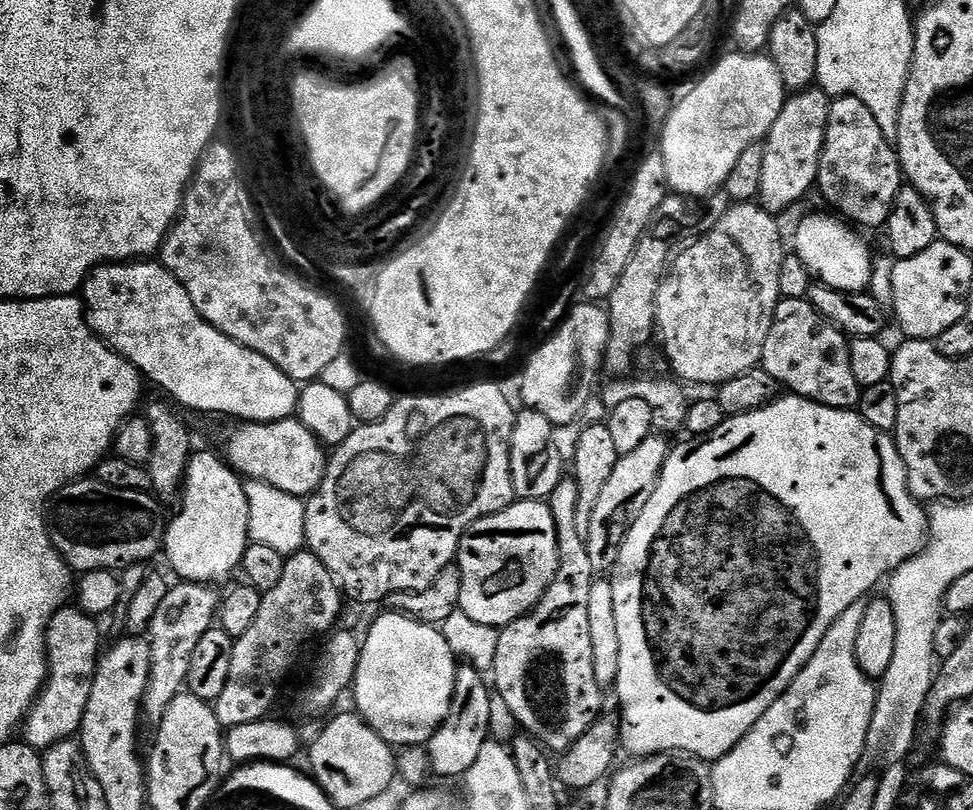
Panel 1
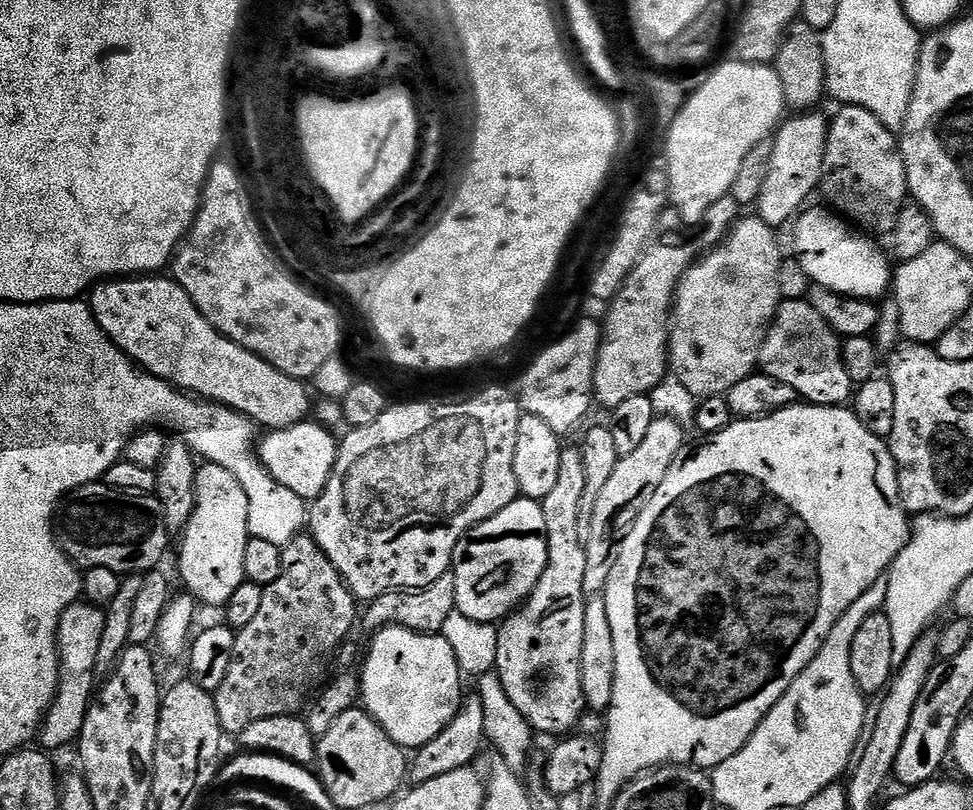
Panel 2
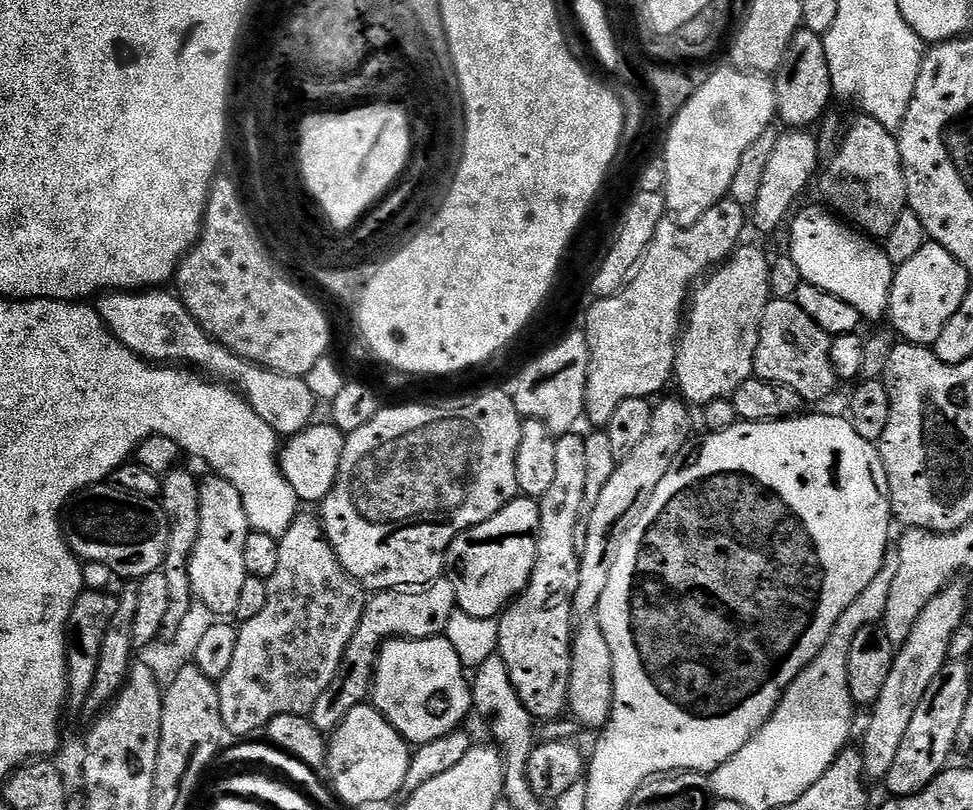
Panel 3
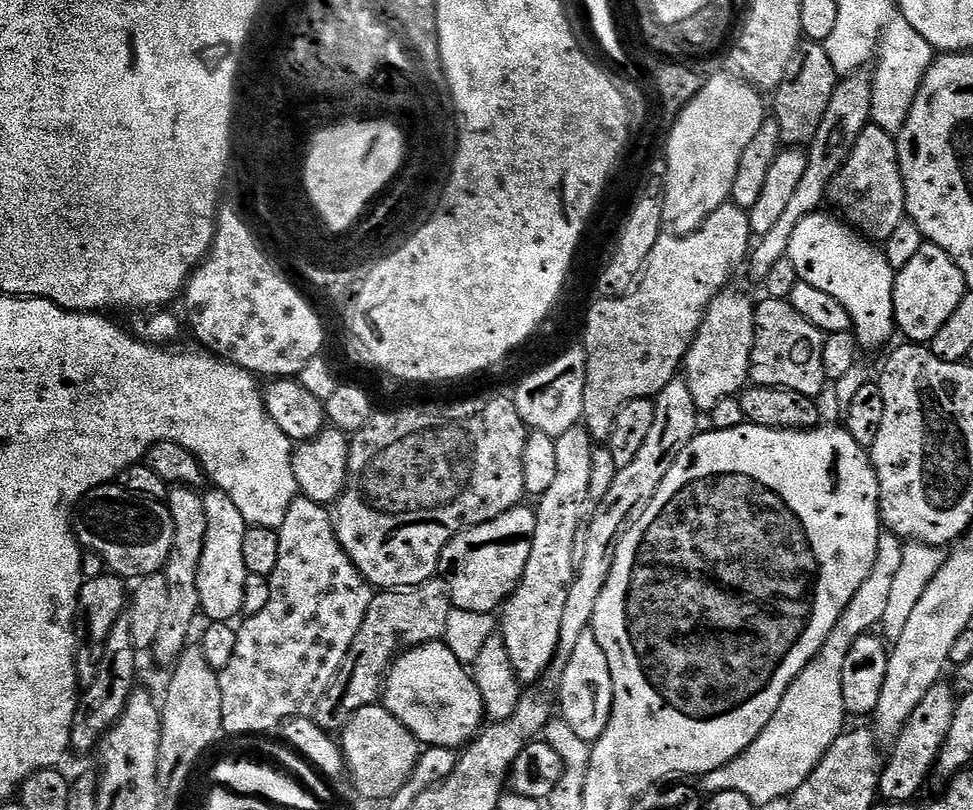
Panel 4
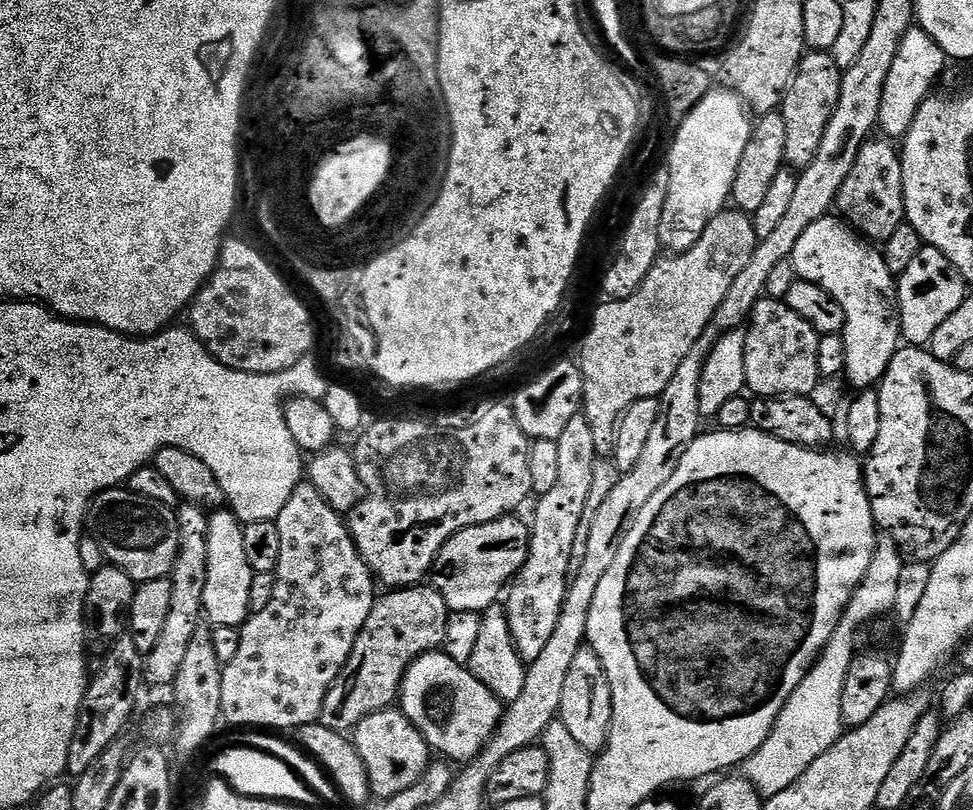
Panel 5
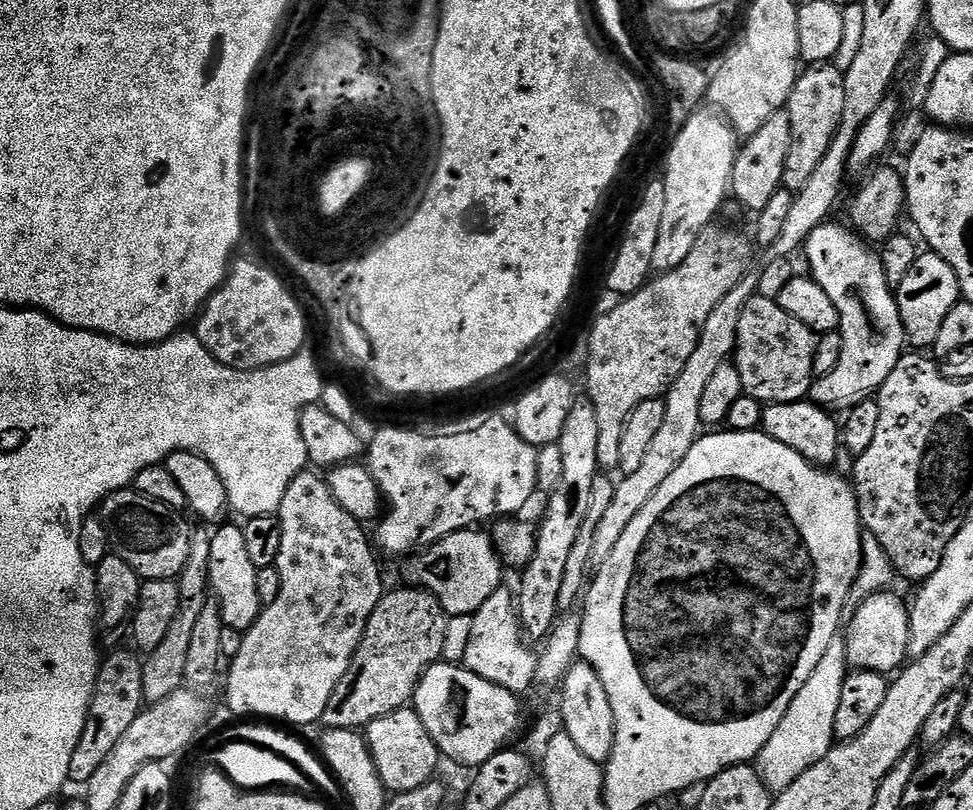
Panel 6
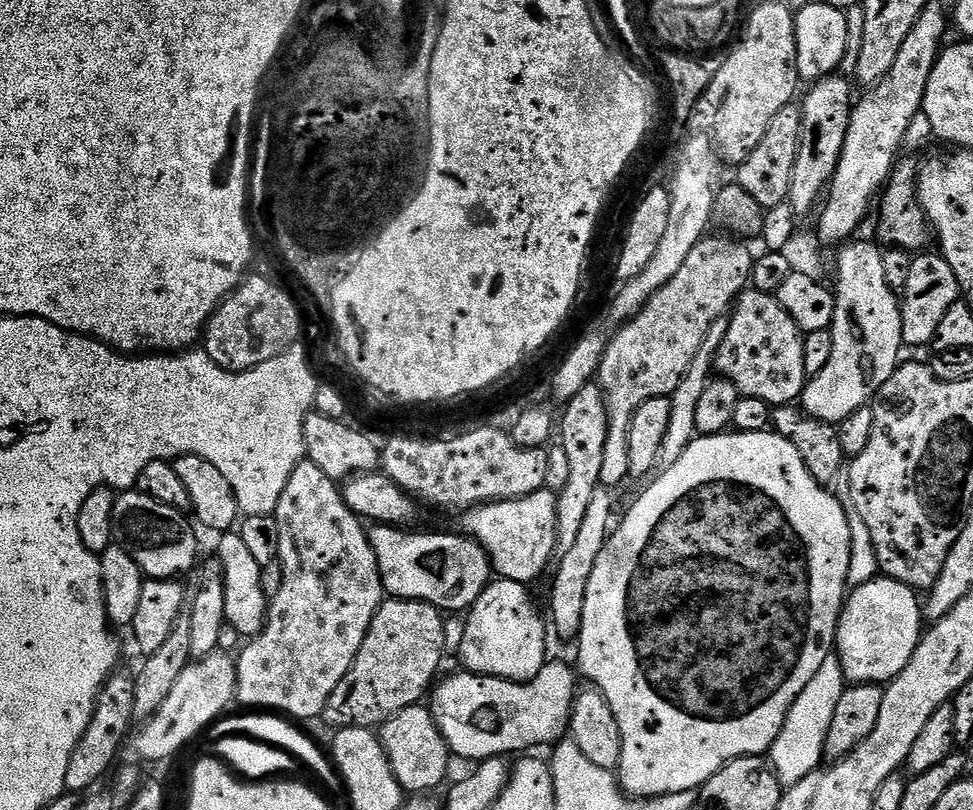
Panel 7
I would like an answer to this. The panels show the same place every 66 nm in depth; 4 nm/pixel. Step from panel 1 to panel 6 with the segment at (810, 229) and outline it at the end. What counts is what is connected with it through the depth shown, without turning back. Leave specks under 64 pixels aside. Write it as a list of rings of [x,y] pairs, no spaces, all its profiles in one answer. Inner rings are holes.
[[[832,223],[820,224],[810,234],[806,245],[807,271],[838,306],[842,356],[830,374],[813,383],[810,396],[821,407],[849,408],[879,391],[900,357],[905,355],[906,341],[896,293],[888,283],[879,251],[851,227]]]

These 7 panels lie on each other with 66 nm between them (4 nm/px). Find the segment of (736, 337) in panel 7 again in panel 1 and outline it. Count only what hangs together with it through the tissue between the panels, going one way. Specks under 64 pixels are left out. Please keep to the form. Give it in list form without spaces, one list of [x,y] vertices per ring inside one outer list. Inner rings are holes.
[[[807,298],[803,300],[781,299],[776,311],[776,321],[770,330],[770,338],[766,338],[766,346],[762,350],[760,364],[771,374],[778,378],[778,382],[791,395],[801,396],[813,404],[824,404],[827,408],[855,409],[860,403],[860,384],[854,378],[854,369],[850,366],[850,340],[840,329],[836,328]]]

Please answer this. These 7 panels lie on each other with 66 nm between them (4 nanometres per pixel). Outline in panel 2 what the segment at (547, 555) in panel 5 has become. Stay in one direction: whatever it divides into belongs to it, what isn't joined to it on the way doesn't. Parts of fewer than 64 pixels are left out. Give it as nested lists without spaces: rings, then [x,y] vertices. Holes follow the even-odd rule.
[[[561,447],[562,458],[558,465],[558,483],[546,494],[542,501],[546,518],[546,538],[548,539],[548,561],[538,586],[529,594],[528,599],[499,625],[497,660],[495,675],[499,676],[510,702],[526,718],[526,722],[537,733],[563,737],[571,733],[572,728],[586,712],[584,691],[582,690],[582,634],[584,633],[584,605],[586,593],[586,554],[585,541],[578,526],[578,506],[582,506],[582,493],[586,490],[586,466],[582,466],[582,454],[579,447]]]

